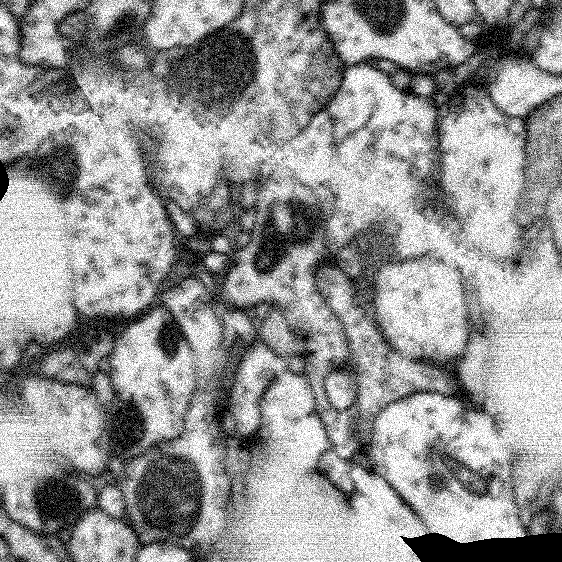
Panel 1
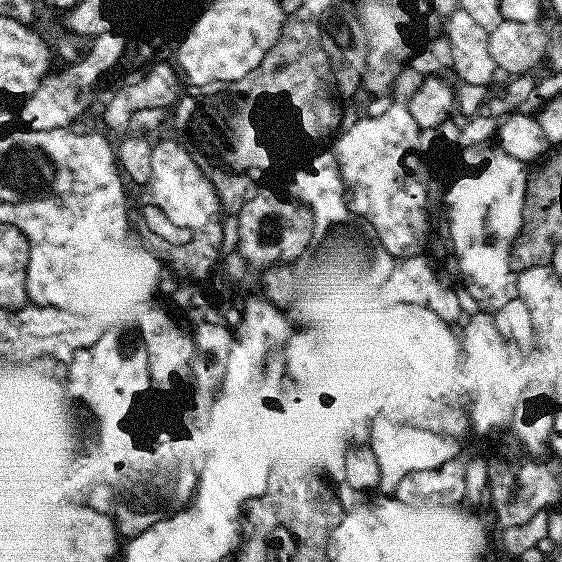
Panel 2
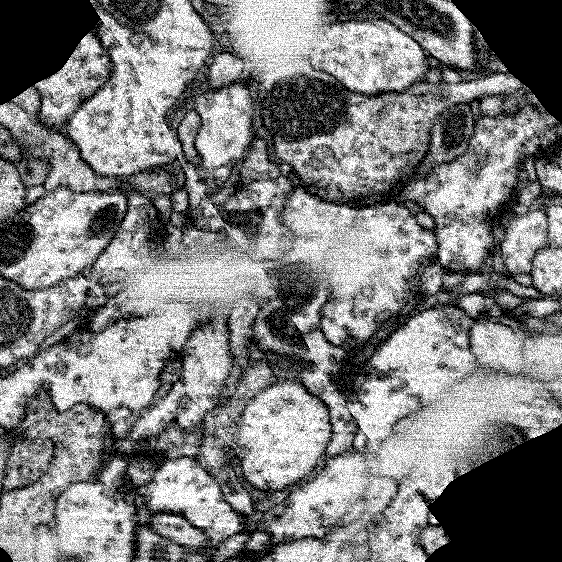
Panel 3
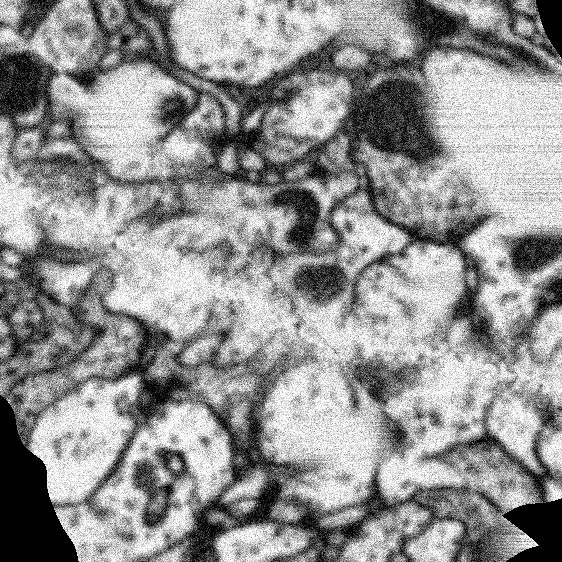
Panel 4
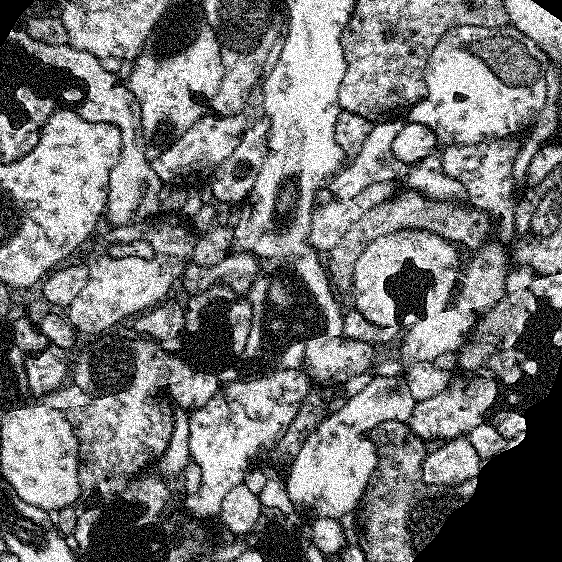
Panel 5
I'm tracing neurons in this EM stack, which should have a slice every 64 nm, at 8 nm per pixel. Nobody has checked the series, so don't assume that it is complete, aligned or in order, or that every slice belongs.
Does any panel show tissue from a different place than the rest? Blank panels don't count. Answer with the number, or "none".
none

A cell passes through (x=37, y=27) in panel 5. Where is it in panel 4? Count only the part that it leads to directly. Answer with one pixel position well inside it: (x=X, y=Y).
(x=111, y=9)

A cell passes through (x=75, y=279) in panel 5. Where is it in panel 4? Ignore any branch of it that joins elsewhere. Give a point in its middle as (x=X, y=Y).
(x=348, y=57)

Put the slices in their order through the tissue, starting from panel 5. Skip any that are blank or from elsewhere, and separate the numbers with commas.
5, 2, 3, 4, 1

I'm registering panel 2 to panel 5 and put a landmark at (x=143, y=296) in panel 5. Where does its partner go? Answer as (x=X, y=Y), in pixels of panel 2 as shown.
(x=205, y=197)

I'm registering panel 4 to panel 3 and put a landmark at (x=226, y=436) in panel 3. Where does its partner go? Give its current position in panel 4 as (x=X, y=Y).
(x=252, y=395)

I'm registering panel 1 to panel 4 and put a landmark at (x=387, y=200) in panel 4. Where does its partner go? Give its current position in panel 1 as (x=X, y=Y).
(x=281, y=123)

